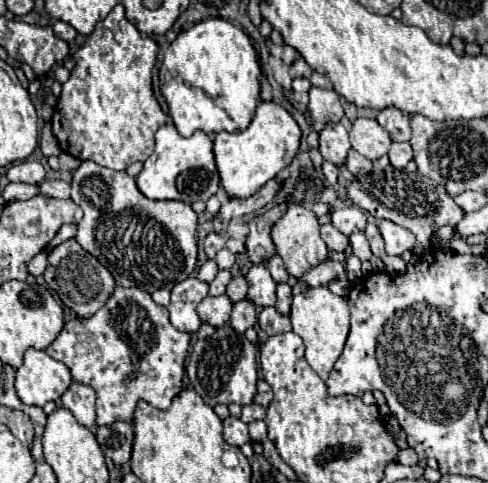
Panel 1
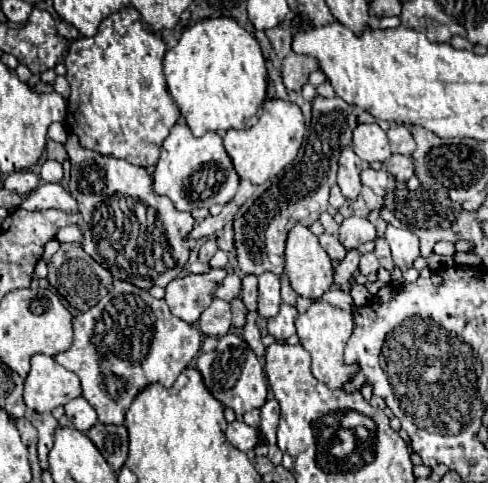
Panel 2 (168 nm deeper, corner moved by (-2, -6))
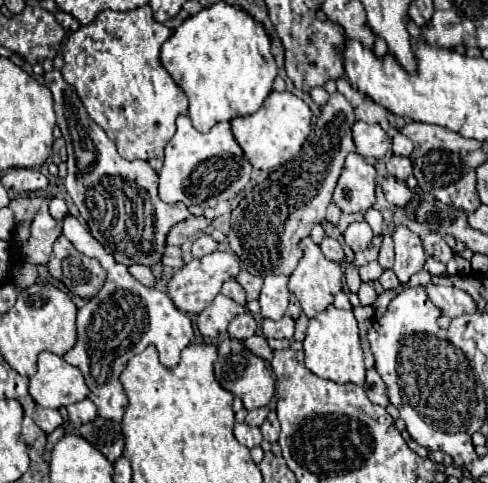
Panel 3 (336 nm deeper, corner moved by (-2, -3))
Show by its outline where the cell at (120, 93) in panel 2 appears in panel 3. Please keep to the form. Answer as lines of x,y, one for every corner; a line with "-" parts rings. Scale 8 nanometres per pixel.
142,5
132,11
112,11
104,9
96,15
90,25
82,25
78,31
70,33
64,47
64,79
78,91
88,115
108,133
108,137
116,143
118,153
132,161
132,159
164,159
164,147
176,133
176,117
188,111
188,97
186,93
174,83
170,73
160,63
160,47
170,37
170,29
158,23
152,17
150,5

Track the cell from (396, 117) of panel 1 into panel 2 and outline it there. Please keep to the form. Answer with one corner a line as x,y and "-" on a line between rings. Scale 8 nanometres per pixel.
392,124
392,126
388,128
388,138
390,138
392,152
410,156
410,154
416,150
416,142
414,142
410,130
408,130
404,124

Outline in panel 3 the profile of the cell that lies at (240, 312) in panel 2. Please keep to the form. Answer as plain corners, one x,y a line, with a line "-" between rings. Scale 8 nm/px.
242,313
242,315
234,317
228,327
228,335
238,341
246,341
248,337
254,335
254,331
256,331
256,321
252,319
250,313

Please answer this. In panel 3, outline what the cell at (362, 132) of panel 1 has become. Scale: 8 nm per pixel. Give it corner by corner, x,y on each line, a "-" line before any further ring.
356,121
352,127
352,137
354,137
356,153
360,153
364,157
382,159
386,155
386,151
390,149
390,137
378,123
370,125
364,121

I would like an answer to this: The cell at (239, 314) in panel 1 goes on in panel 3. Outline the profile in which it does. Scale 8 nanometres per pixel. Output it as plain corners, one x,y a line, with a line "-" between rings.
240,271
240,275
236,277
236,281
246,289
246,297
248,301
252,299
258,299
260,295
260,289
262,289
262,277
256,277
256,275
250,275
248,271

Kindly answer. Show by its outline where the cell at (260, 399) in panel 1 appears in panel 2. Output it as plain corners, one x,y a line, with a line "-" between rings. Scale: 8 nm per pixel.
274,398
266,400
266,404
260,408
260,430
264,432
268,444
276,444
276,426
278,426
278,418
280,418
280,406

